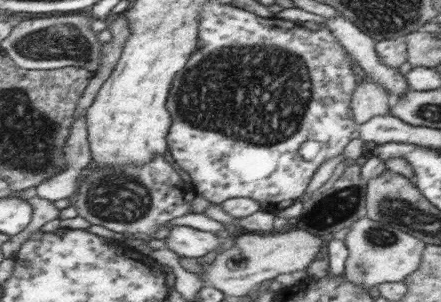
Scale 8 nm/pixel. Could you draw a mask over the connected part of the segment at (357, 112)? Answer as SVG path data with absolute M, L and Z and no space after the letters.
M359 74L357 87L351 96L351 115L357 124L365 123L373 116L389 114L390 101L385 86L373 82L367 75Z

